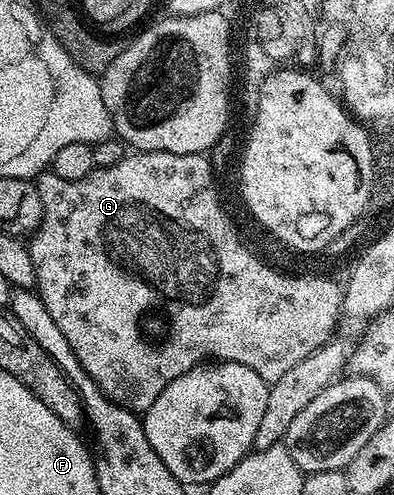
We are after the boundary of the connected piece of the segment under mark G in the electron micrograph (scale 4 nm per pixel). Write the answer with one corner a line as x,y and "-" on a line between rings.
139,150
126,154
113,165
105,168
95,167
81,180
68,181
51,170
45,170
35,181
44,211
42,222
27,241
28,253
34,262
35,291
46,306
46,310
50,310
50,318
54,318
54,323
62,330
66,342
70,342
71,349
78,356
78,362
82,362
82,370
90,374
90,378
109,399
118,406
129,408
131,412
137,414
147,412
154,398
158,398
158,394
162,394
162,390
166,390
166,386
170,386
174,378
205,362
241,364
254,370
254,374
258,374
258,378
262,378
270,386
278,382
278,378
282,378
286,370
298,366
302,358
314,354
314,350
322,347
334,335
339,323
340,313
336,311
339,297
332,284
308,280
304,274
292,276
287,271
277,276
279,267
268,262
261,267
252,259
252,255
248,256
245,252
248,244
243,239
240,240
239,234
236,233
236,228
232,225
223,202
220,201
216,183
218,180
212,171
211,159
205,153
170,154

